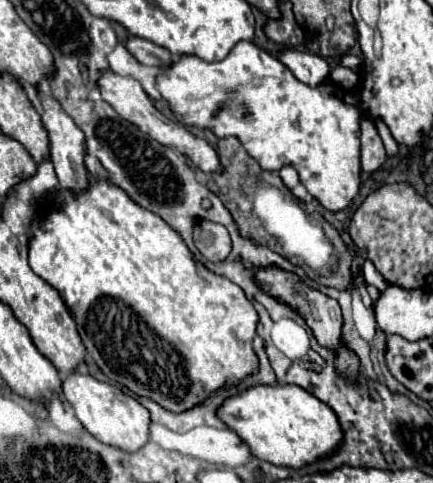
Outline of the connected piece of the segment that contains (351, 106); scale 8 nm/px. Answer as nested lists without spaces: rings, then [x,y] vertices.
[[[238,41],[222,61],[208,63],[194,55],[178,57],[164,75],[156,77],[156,89],[180,121],[210,129],[216,137],[238,137],[262,169],[280,171],[284,165],[292,165],[300,175],[300,183],[324,209],[346,209],[360,193],[360,111],[354,95],[336,83],[326,81],[316,87],[300,83],[280,59],[250,41]]]

